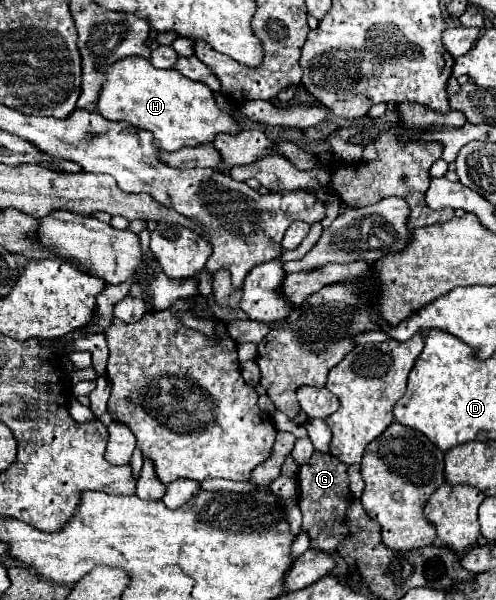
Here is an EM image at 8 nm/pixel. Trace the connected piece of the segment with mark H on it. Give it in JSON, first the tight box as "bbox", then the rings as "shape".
{"bbox":[98,57,240,151],"shape":[[[126,57],[112,65],[106,73],[106,83],[102,87],[100,99],[98,99],[98,113],[108,121],[126,121],[134,125],[136,129],[146,129],[154,135],[154,141],[164,151],[178,151],[182,147],[198,147],[204,143],[214,143],[214,137],[220,133],[240,133],[240,123],[226,111],[222,111],[214,99],[214,93],[210,87],[190,81],[188,77],[182,77],[174,69],[156,69],[148,59],[142,57]]]}

